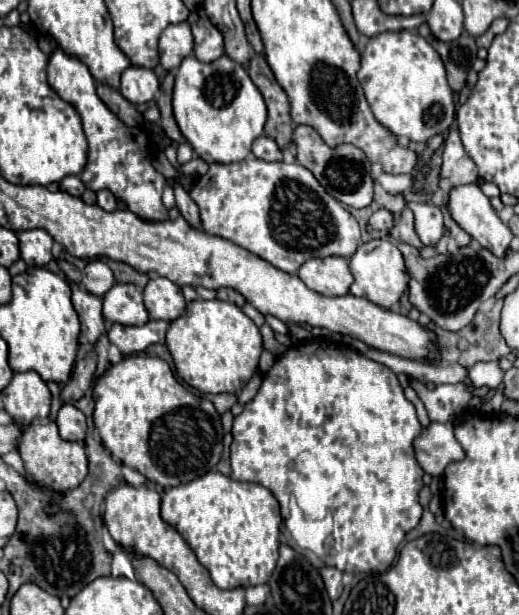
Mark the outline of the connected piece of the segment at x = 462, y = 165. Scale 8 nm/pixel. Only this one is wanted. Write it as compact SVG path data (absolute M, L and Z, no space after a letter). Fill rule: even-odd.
M454 127L448 131L444 143L444 163L440 169L440 183L438 183L442 189L444 205L448 207L448 197L454 187L476 183L476 181L478 181L478 167L464 151L460 141L460 131Z

